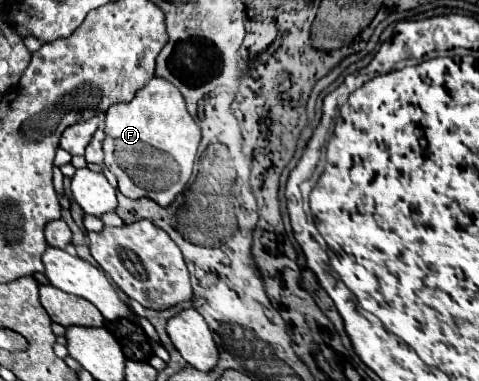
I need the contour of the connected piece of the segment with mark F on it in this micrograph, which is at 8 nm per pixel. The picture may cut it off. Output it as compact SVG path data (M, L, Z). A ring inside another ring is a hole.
M155 76L137 92L133 102L109 108L105 134L105 166L117 176L123 196L131 200L147 196L165 208L185 190L201 142L201 128L187 112L185 98L173 84Z

